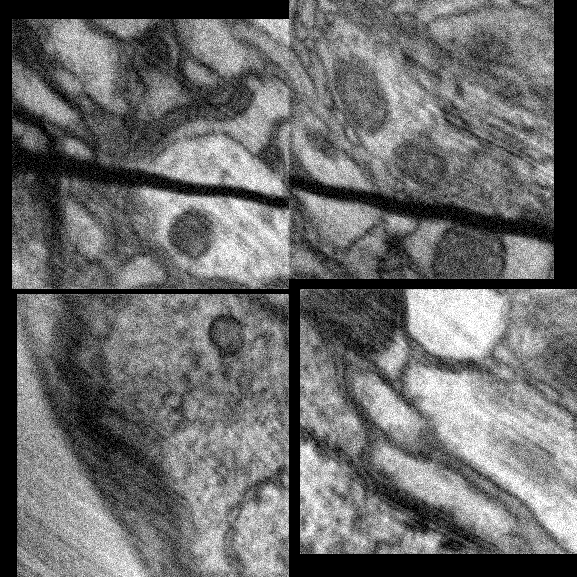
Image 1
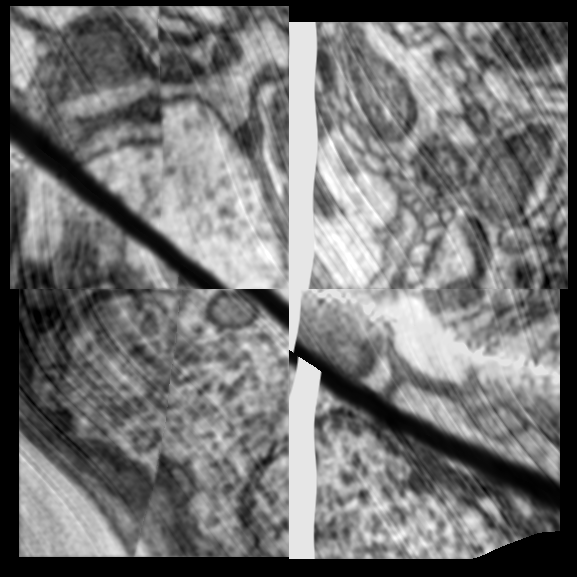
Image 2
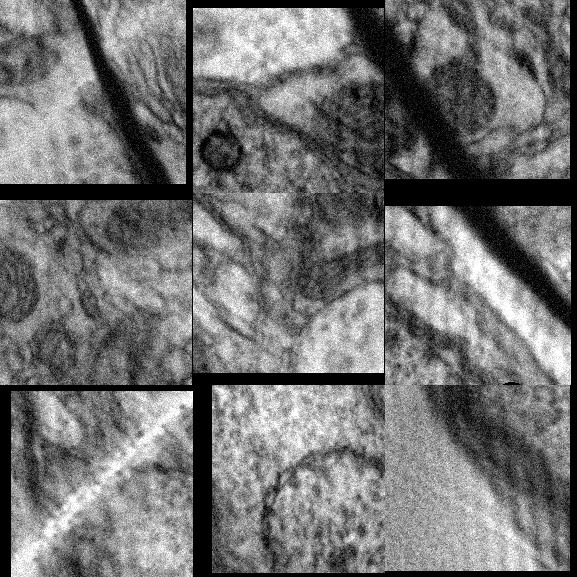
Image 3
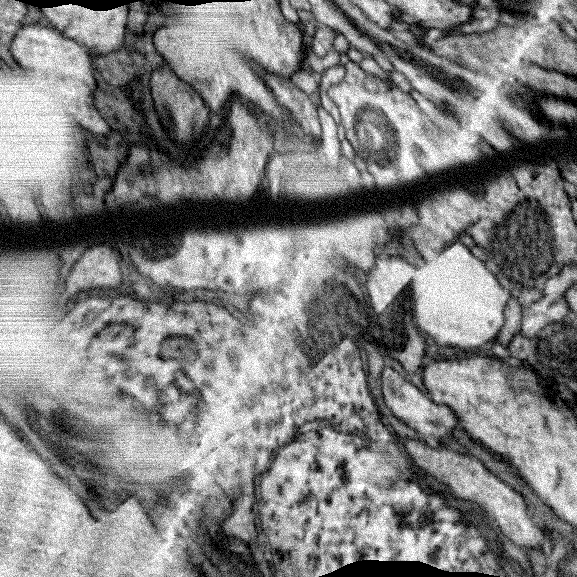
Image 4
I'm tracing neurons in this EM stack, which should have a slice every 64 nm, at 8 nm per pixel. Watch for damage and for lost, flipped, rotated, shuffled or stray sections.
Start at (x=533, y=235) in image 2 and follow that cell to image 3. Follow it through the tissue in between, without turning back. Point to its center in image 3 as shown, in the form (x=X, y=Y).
(x=502, y=15)

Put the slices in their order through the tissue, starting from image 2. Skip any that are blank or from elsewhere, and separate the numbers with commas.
2, 3, 1, 4

